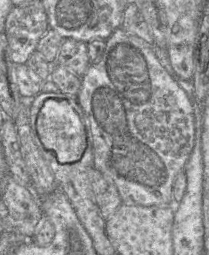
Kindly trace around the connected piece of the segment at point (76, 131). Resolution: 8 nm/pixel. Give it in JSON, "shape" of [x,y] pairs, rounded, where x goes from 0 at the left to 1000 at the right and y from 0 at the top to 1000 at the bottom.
{"shape":[[[225,388],[177,455],[172,498],[211,573],[254,592],[287,639],[388,624],[416,569],[407,498],[325,392]]]}

